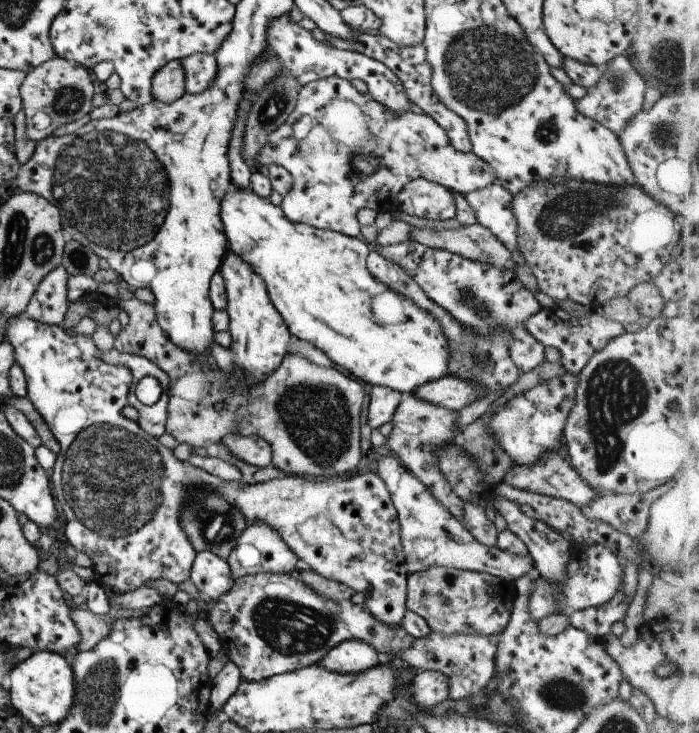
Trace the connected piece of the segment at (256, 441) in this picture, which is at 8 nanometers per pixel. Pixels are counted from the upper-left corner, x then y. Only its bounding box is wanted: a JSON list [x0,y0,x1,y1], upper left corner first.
[221,433,272,468]

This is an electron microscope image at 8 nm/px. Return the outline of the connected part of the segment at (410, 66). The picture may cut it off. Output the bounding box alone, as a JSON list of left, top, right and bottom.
[324,33,471,153]

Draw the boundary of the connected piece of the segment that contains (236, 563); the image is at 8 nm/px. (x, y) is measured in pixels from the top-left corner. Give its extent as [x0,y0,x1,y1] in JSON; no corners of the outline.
[226,521,302,582]

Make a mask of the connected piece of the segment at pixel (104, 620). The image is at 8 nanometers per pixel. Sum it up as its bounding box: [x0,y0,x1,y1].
[70,608,113,652]

